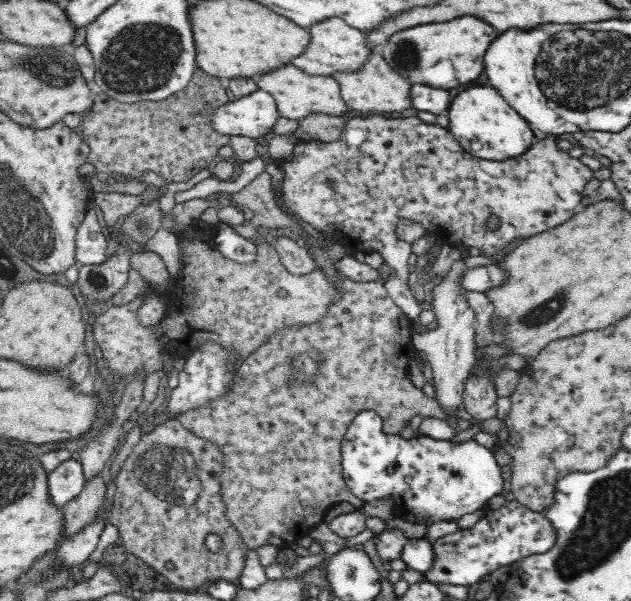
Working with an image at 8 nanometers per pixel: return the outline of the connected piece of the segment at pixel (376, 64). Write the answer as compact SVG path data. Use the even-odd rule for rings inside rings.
M379 51L370 53L361 69L354 70L352 73L334 73L332 78L338 82L342 100L350 110L368 114L382 112L388 116L393 112L414 108L411 101L410 81L401 78L401 75L390 66Z

